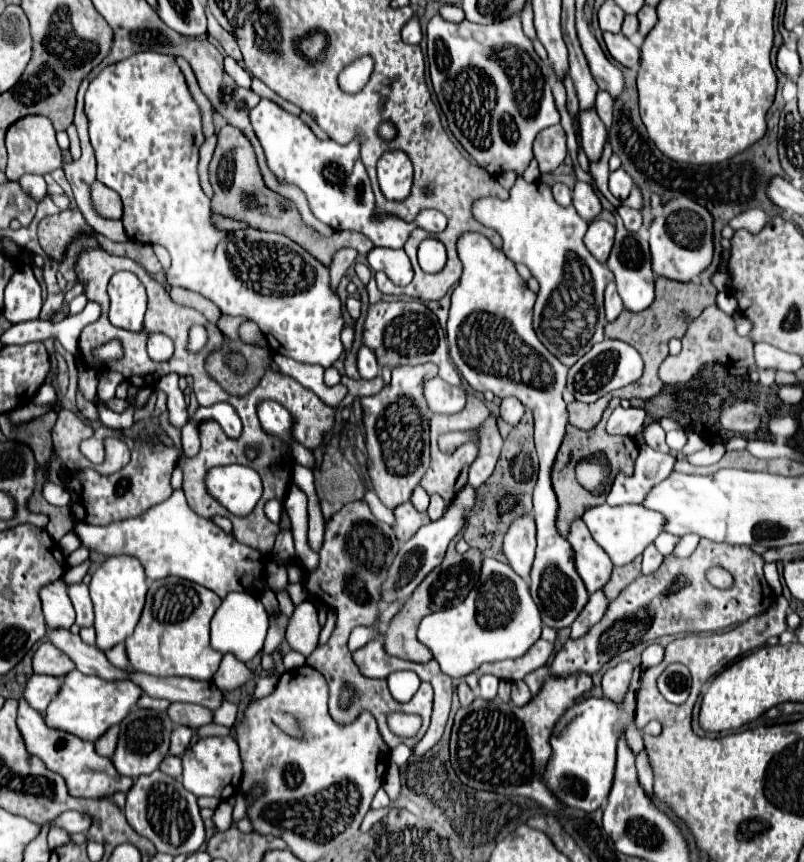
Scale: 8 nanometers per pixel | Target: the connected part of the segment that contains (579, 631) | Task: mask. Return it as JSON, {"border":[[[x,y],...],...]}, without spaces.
{"border":[[[596,590],[594,594],[590,594],[588,604],[586,604],[584,610],[580,612],[580,616],[574,620],[574,624],[570,626],[570,630],[572,630],[572,632],[570,632],[570,638],[572,638],[572,640],[578,640],[578,638],[586,636],[588,630],[602,620],[606,606],[608,606],[608,602],[606,602],[602,590]]]}

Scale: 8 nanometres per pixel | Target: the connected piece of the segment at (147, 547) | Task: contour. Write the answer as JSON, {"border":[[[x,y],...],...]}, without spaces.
{"border":[[[176,490],[166,502],[152,506],[142,516],[112,522],[108,526],[76,522],[74,532],[90,550],[102,552],[106,556],[126,554],[140,558],[148,580],[160,580],[164,576],[188,578],[210,588],[222,600],[230,592],[246,592],[242,582],[244,578],[248,578],[248,592],[258,594],[258,582],[266,566],[266,554],[236,542],[214,522],[208,522],[190,510],[182,490]]]}

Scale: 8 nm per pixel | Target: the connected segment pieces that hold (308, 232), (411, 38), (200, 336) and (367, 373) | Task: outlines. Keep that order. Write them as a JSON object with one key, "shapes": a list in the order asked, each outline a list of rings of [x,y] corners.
{"shapes":[[[[228,124],[218,132],[218,146],[216,146],[214,158],[210,162],[210,182],[214,188],[214,198],[212,198],[214,212],[244,220],[252,228],[258,228],[258,230],[280,232],[280,234],[292,238],[294,242],[298,242],[300,246],[304,246],[312,256],[320,258],[320,262],[324,262],[326,266],[330,266],[332,254],[342,246],[356,248],[359,254],[368,254],[374,248],[372,240],[360,232],[335,230],[331,236],[326,237],[316,234],[310,226],[306,226],[296,204],[286,200],[284,196],[276,194],[274,190],[270,190],[264,184],[260,168],[258,168],[256,152],[254,152],[250,140],[236,126]]],[[[414,14],[402,28],[402,40],[406,44],[420,44],[422,40],[422,30],[420,30],[420,22],[418,22],[418,16]]],[[[193,326],[189,333],[188,350],[192,353],[198,353],[207,342],[207,332],[203,326]]],[[[362,346],[358,352],[358,370],[362,378],[376,378],[380,372],[376,354],[372,354],[372,350],[368,350],[366,346]]]]}

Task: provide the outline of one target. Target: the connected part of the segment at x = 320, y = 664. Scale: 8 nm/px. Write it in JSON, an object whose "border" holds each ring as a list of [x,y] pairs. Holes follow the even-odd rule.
{"border":[[[364,500],[348,504],[344,510],[332,516],[332,520],[326,522],[326,536],[324,536],[324,546],[320,550],[320,566],[316,572],[304,572],[304,586],[308,592],[312,592],[320,602],[330,606],[336,614],[336,628],[330,636],[330,640],[324,646],[324,658],[312,658],[312,668],[316,668],[328,682],[330,688],[330,716],[336,722],[354,722],[360,712],[370,712],[376,722],[378,730],[384,738],[384,742],[390,748],[396,748],[398,744],[406,744],[408,748],[414,750],[414,746],[420,742],[420,738],[426,734],[428,724],[430,724],[430,714],[432,714],[432,688],[428,684],[422,684],[420,690],[414,694],[414,698],[406,704],[398,702],[392,698],[388,690],[388,682],[384,678],[364,678],[356,664],[352,662],[350,650],[348,650],[348,636],[356,626],[374,626],[378,620],[378,604],[382,600],[382,584],[388,578],[388,566],[392,564],[392,558],[398,554],[400,542],[396,534],[392,534],[392,528],[384,522],[378,522],[374,514],[370,512],[368,504]],[[344,684],[352,684],[360,692],[358,704],[352,704],[348,710],[340,710],[338,706],[338,694]],[[390,710],[406,710],[406,712],[416,712],[422,716],[424,724],[420,732],[414,738],[396,738],[386,724],[386,714]]]}

